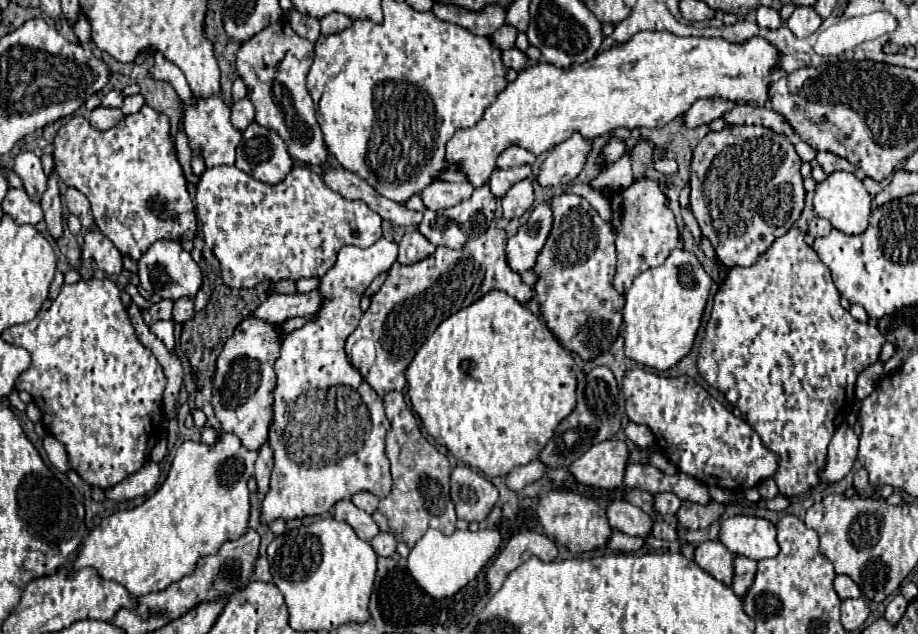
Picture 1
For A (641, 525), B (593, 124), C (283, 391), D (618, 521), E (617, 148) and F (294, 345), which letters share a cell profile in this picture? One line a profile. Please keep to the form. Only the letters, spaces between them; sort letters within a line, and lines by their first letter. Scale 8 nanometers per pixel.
A D
B
C F
E

